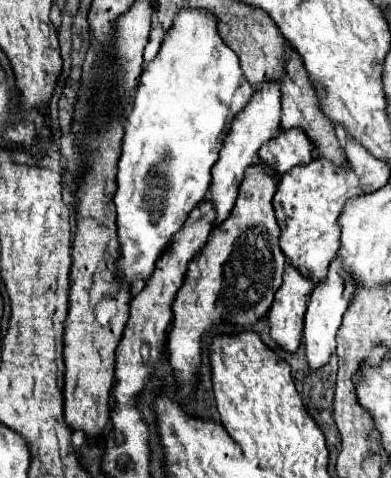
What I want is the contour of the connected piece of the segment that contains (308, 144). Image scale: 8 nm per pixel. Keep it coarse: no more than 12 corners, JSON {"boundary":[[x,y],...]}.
{"boundary":[[302,128],[282,130],[258,152],[278,176],[314,158]]}

